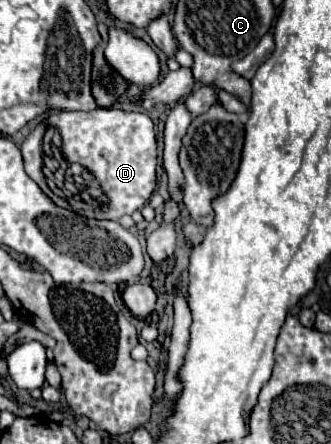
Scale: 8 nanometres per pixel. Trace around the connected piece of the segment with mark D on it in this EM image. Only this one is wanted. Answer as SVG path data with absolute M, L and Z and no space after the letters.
M97 107L93 111L55 111L25 137L21 153L27 175L41 187L41 191L59 207L77 211L83 217L117 221L119 217L141 209L157 187L157 139L153 121L145 113L127 113L115 107Z

